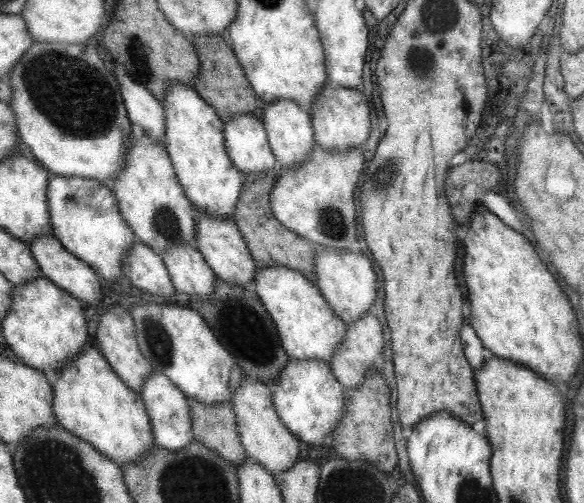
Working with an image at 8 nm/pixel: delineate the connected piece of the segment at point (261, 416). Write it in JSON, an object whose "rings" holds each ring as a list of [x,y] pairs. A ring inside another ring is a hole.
{"rings":[[[244,378],[241,385],[234,391],[230,402],[232,410],[235,411],[239,439],[243,443],[247,458],[254,459],[256,463],[264,467],[264,470],[277,476],[295,465],[299,457],[303,456],[304,446],[280,422],[278,412],[272,402],[269,385],[257,382],[254,378]]]}

